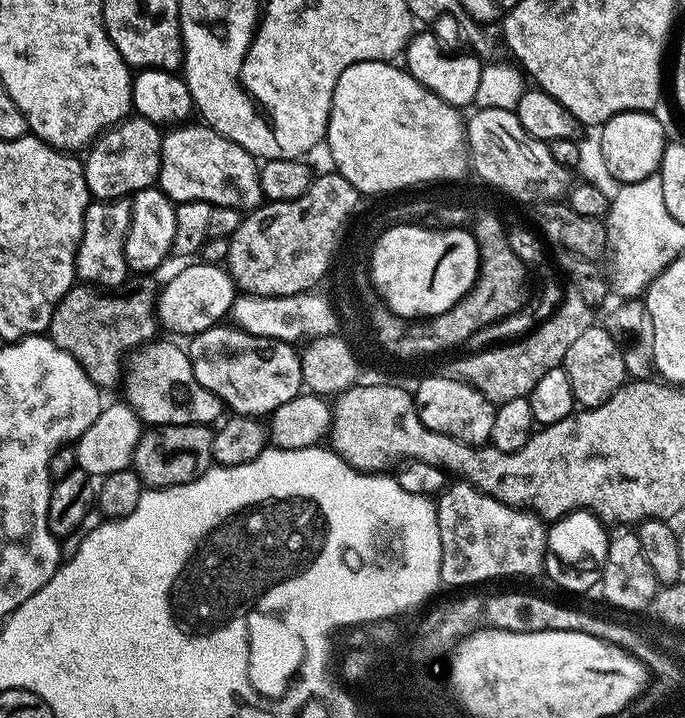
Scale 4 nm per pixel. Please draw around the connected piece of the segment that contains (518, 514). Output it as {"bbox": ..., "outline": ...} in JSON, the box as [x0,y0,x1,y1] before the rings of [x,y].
{"bbox":[435,482,548,590],"outline":[[[452,482],[435,501],[438,534],[442,538],[441,585],[460,590],[463,584],[480,584],[499,576],[536,576],[544,572],[544,555],[548,552],[548,528],[535,512],[512,508],[490,498],[467,482]]]}

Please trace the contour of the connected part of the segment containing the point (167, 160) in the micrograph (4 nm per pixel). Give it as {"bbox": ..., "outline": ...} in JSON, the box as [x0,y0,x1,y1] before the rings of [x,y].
{"bbox":[158,122,260,210],"outline":[[[203,122],[185,123],[163,133],[160,151],[158,187],[173,202],[204,200],[213,206],[230,206],[241,210],[260,207],[260,170],[257,157],[251,156],[230,138],[218,134]]]}

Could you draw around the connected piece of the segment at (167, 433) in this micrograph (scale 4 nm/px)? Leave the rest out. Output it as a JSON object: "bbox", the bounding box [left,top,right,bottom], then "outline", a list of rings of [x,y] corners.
{"bbox":[130,424,213,488],"outline":[[[158,424],[154,430],[141,431],[137,445],[134,446],[130,467],[136,477],[148,488],[169,488],[196,480],[213,467],[212,458],[213,429],[206,424]]]}

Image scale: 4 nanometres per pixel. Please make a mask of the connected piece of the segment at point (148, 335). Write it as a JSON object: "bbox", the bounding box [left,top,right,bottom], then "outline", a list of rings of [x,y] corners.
{"bbox":[47,274,158,389],"outline":[[[148,274],[132,278],[115,290],[101,290],[96,286],[74,286],[60,299],[54,314],[50,318],[47,330],[49,340],[55,342],[66,354],[70,354],[86,370],[89,378],[96,383],[97,389],[117,387],[122,372],[122,359],[134,348],[149,343],[157,335],[156,302],[158,284]]]}

